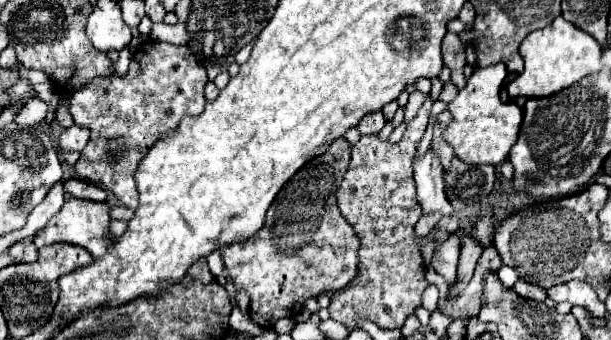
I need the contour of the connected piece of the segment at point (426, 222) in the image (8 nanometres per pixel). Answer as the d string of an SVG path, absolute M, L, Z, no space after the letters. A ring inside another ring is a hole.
M426 214L426 216L422 216L420 220L418 220L418 224L416 224L416 234L418 236L428 236L430 232L432 232L432 228L436 226L436 222L440 220L440 214Z

